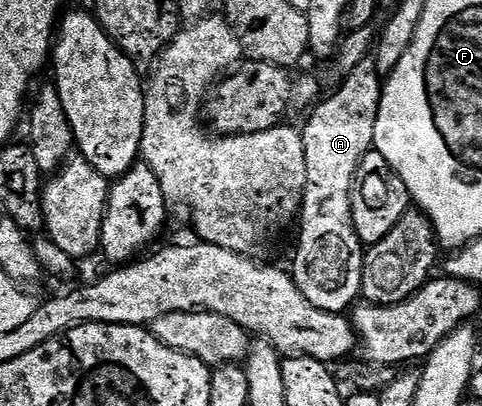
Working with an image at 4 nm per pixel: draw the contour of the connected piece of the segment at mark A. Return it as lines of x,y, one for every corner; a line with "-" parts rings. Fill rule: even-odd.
367,59
356,63
350,74
341,78
339,85
342,86
327,101
319,100
309,110
310,118
307,119
306,126
301,126
300,129
304,139
304,159
308,163
308,183
304,187
300,214
302,230
298,233
298,250
294,253
292,276
296,287
300,287
300,295
304,295
304,299
308,299
312,307
329,313
345,314
359,300
364,267
364,246
356,235
352,219
354,180
358,164
362,162
366,153
374,149
376,119
382,102
384,81
376,63
372,59

